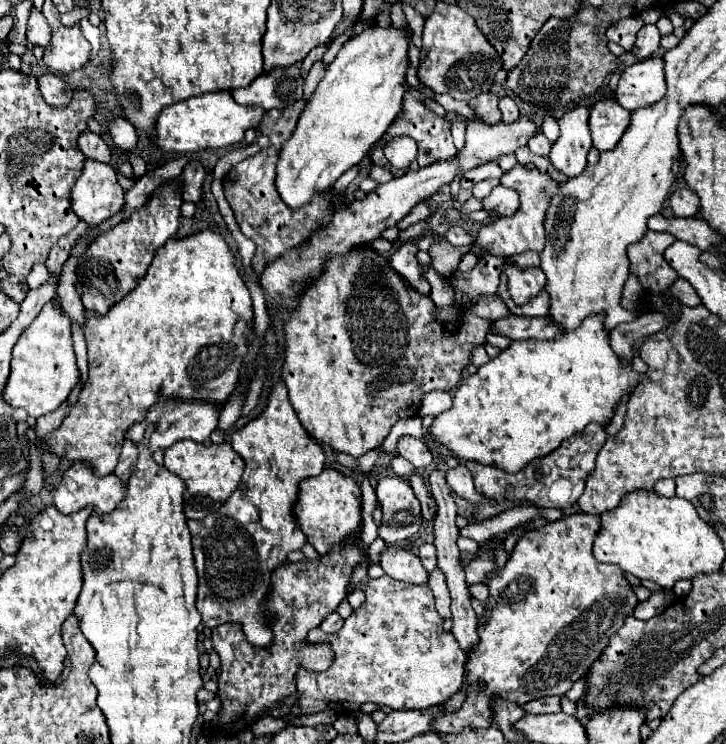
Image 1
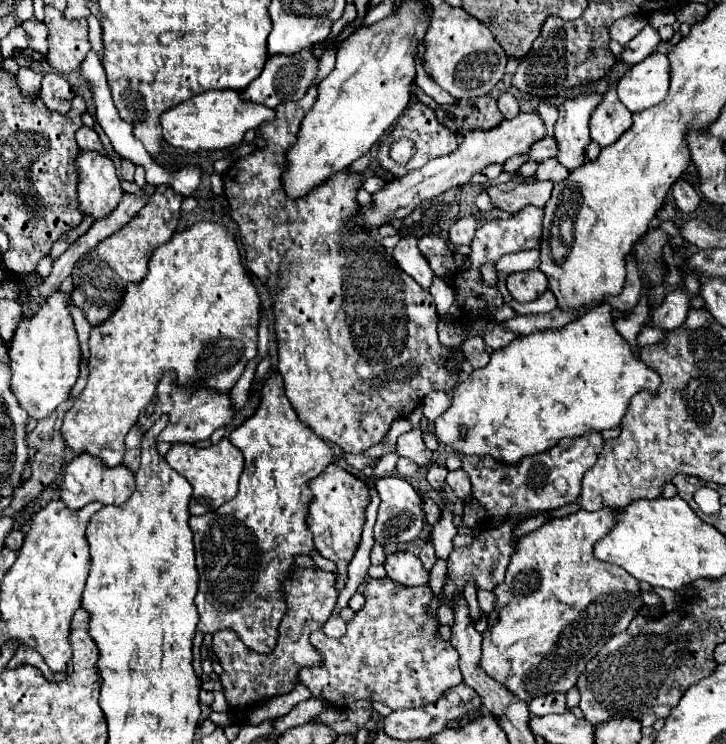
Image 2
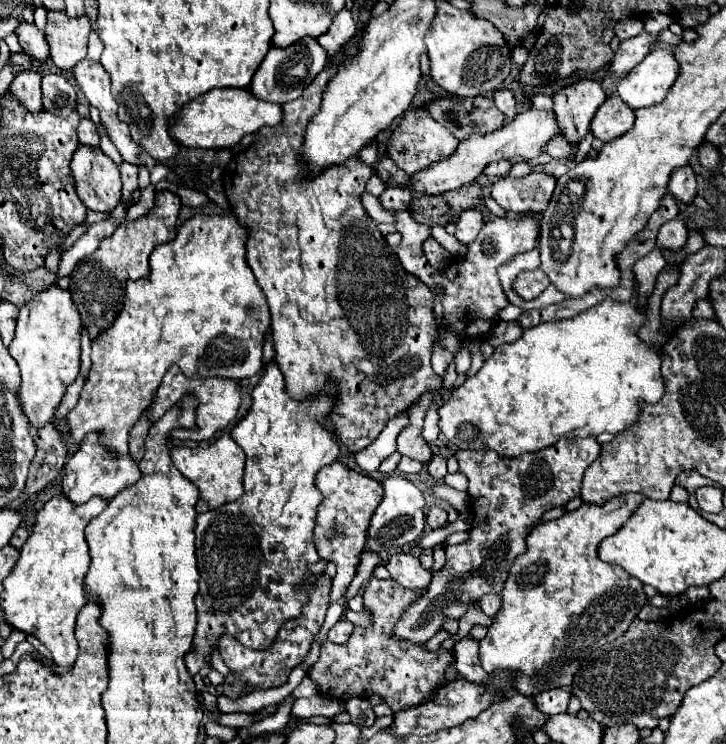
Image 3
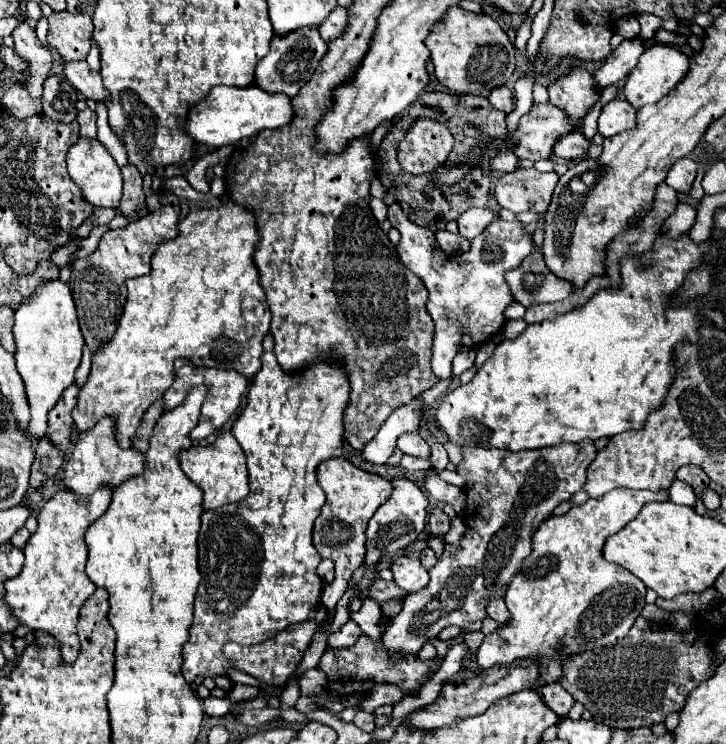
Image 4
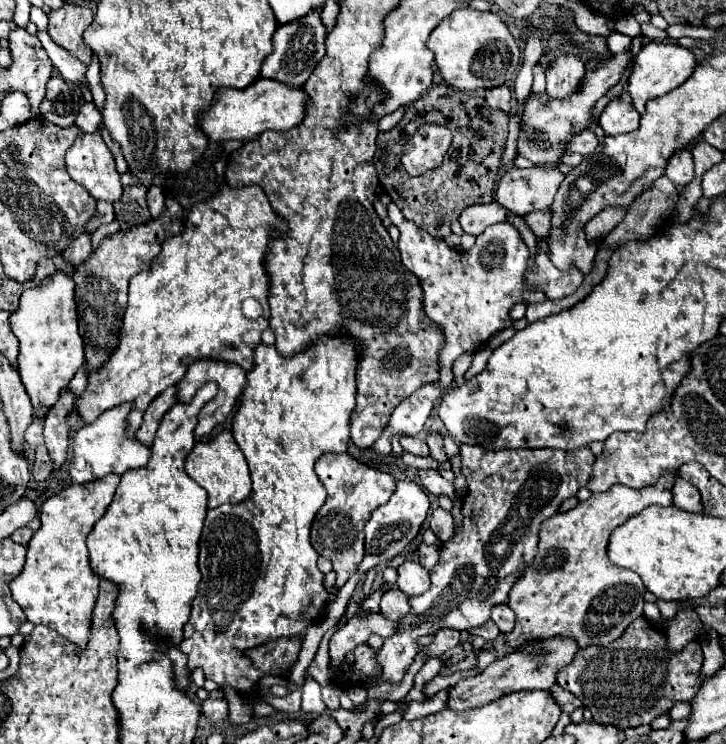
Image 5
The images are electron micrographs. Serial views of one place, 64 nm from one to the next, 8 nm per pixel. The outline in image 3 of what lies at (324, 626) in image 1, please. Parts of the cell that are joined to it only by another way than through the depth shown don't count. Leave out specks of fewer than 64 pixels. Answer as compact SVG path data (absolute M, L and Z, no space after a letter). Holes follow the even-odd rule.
M338 620L330 630L328 630L328 640L334 644L346 644L350 634L352 634L352 622L348 620Z

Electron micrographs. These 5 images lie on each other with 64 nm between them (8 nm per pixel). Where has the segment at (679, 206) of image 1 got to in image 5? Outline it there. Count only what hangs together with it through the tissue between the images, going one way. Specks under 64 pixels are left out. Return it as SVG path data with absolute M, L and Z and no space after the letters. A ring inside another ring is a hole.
M688 150L676 152L666 168L666 176L676 186L686 186L694 178L694 160Z

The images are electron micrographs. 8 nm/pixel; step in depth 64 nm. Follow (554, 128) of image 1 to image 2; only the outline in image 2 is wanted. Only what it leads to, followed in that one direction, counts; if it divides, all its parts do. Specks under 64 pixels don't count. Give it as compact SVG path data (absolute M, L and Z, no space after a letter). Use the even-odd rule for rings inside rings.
M542 102L538 106L538 112L540 112L540 118L544 120L546 134L552 138L554 136L554 124L556 124L556 118L558 118L558 110L552 108L552 106L546 106L546 102Z

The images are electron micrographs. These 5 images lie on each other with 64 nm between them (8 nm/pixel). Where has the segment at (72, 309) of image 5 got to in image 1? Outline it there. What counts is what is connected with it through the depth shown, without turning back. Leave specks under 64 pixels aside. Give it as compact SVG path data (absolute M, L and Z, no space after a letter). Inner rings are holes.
M48 302L12 350L12 364L8 384L4 386L4 400L8 400L12 408L26 410L28 416L40 418L56 410L68 398L70 390L78 384L78 374L80 372L76 368L76 356L72 350L70 318L62 310L54 308L52 302Z

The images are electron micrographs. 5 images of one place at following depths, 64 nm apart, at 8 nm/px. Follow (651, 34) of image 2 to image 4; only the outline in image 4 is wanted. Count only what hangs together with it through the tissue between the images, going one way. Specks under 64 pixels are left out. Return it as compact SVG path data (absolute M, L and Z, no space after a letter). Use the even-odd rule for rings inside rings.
M634 38L634 40L624 40L610 56L608 60L596 70L594 74L594 80L606 88L610 84L616 84L620 82L622 78L626 78L630 74L630 70L638 64L638 58L640 54L646 50L644 42L640 38Z

